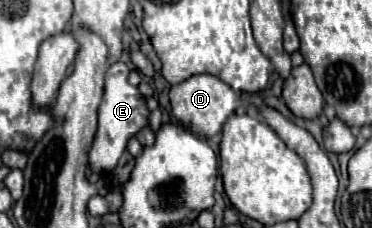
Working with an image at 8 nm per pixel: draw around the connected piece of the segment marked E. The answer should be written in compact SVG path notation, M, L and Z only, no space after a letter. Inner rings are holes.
M124 62L112 64L106 72L104 98L98 108L98 132L96 132L94 144L90 148L90 158L88 158L88 164L90 164L92 172L96 172L96 174L110 174L116 168L118 158L126 150L128 140L132 136L136 136L144 126L148 126L150 110L146 106L146 100L138 92L138 88L128 82L128 72L130 72L130 68Z

